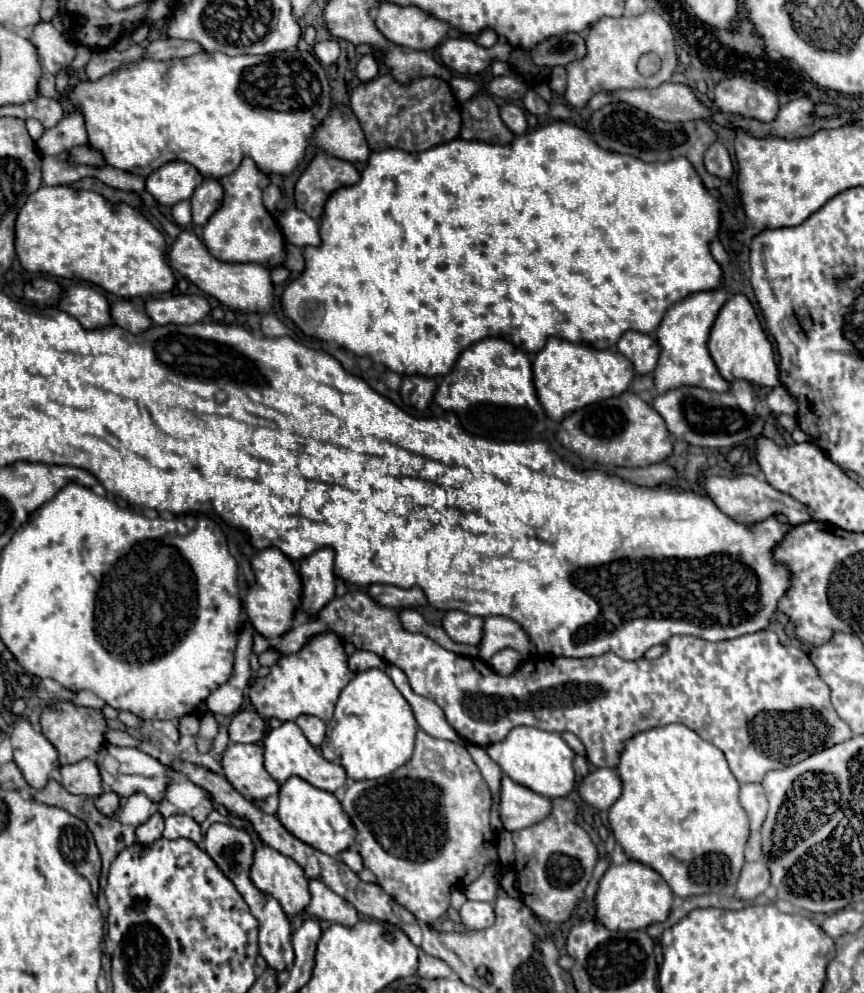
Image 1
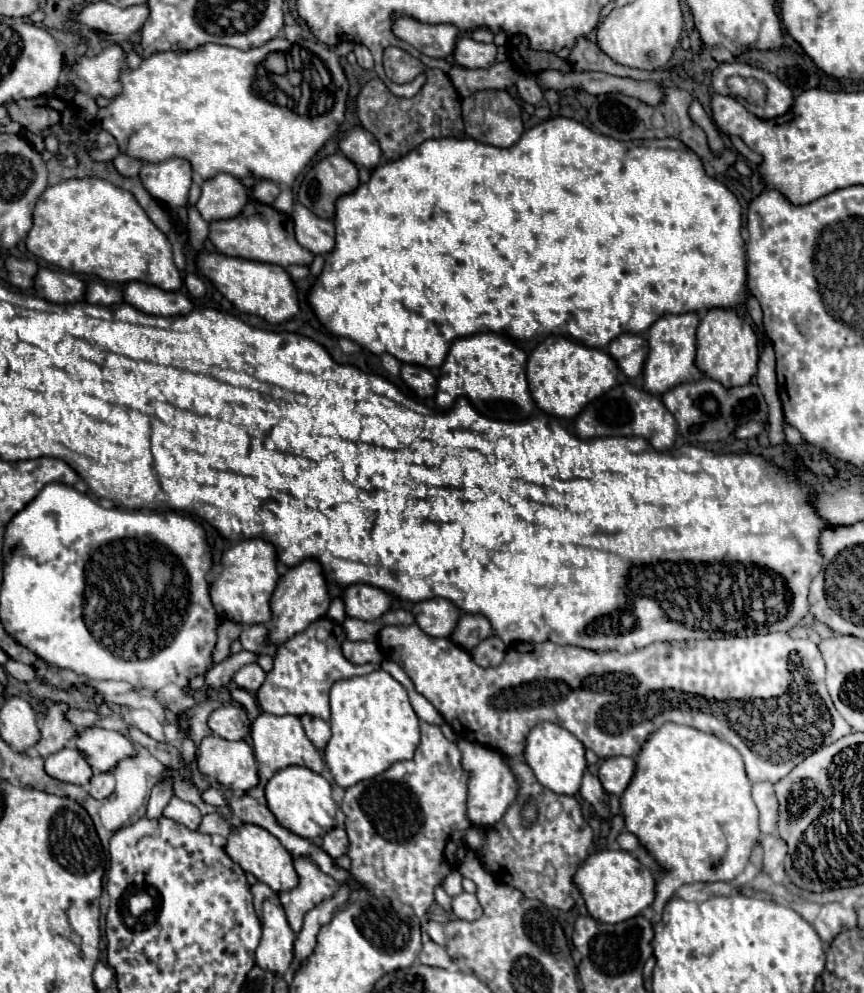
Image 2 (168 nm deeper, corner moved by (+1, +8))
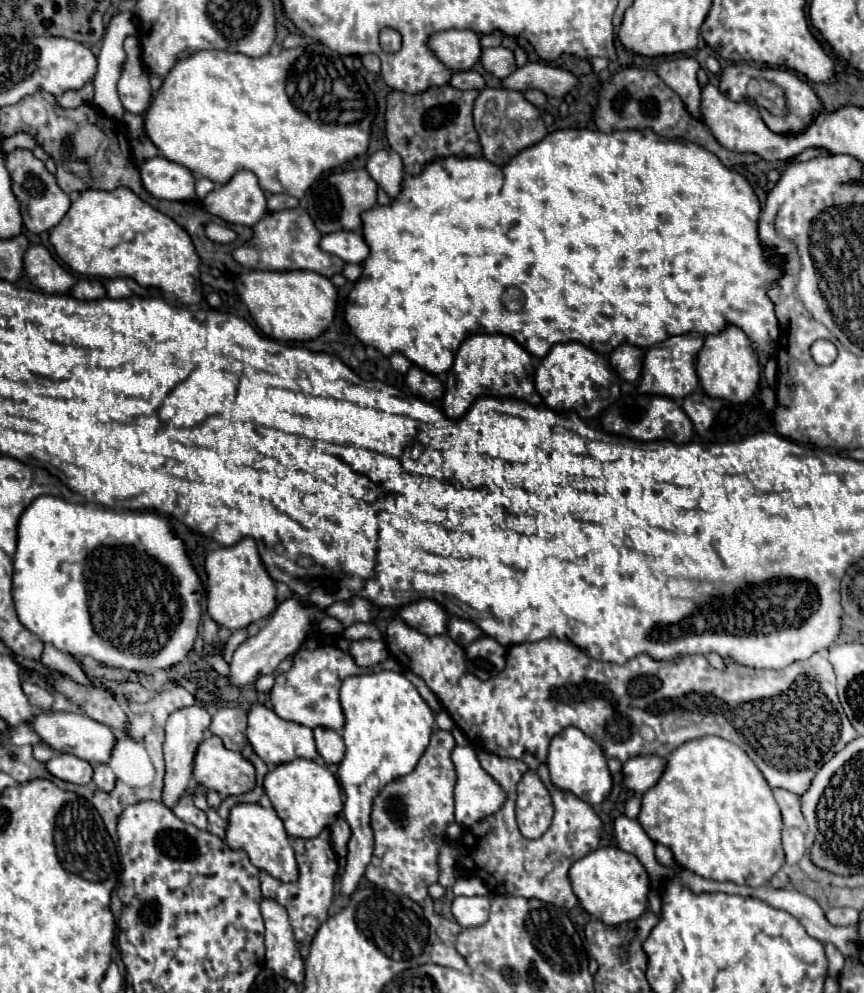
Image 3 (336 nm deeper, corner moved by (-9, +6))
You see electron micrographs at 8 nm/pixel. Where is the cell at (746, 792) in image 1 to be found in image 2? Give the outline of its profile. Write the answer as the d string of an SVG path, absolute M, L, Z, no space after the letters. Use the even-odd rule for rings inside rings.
M766 781L752 785L752 797L760 811L760 831L774 833L778 823L778 799L774 795L774 785Z

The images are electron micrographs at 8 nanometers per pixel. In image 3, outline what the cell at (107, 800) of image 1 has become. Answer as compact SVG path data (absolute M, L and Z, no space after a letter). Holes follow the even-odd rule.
M96 765L96 767L94 767L94 777L92 777L92 781L96 783L96 787L98 787L100 791L110 793L110 791L114 789L114 785L116 785L116 775L114 775L114 771L112 771L108 765Z

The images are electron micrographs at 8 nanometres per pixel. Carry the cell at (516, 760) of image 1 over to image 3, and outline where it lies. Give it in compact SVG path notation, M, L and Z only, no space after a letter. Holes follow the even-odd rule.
M566 727L562 733L554 735L554 739L550 741L550 747L548 747L546 765L550 769L552 783L560 791L570 791L578 799L582 799L590 805L602 803L604 797L612 789L612 777L610 777L610 771L608 771L606 757L602 753L602 749L588 735L584 735L576 727Z

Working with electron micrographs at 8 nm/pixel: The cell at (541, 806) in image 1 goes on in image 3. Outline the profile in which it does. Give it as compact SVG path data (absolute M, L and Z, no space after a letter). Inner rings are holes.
M470 745L466 747L456 747L452 753L454 759L454 769L458 775L456 781L456 789L454 789L454 797L456 797L456 823L460 827L474 827L478 825L484 817L490 817L492 813L496 813L504 801L506 801L506 791L500 787L498 781L494 781L492 775L488 775L480 761L478 761L478 751Z

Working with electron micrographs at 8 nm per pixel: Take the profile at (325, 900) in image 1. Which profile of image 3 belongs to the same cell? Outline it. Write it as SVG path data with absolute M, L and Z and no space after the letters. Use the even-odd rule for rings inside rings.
M324 829L318 837L314 839L294 839L294 851L296 851L296 861L300 869L300 877L294 883L282 883L268 873L260 871L260 883L262 883L262 897L272 897L280 905L286 907L290 923L294 927L294 935L298 939L300 955L302 959L308 957L310 945L312 945L312 935L318 931L318 927L330 917L332 909L332 899L334 899L334 879L338 871L336 863L336 853L330 845L330 831Z

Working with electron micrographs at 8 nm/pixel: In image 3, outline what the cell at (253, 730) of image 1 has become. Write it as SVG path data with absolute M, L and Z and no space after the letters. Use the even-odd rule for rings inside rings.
M222 707L216 709L212 715L210 723L210 733L218 735L224 745L232 751L242 751L244 745L248 743L246 739L246 725L248 725L248 715L240 707Z

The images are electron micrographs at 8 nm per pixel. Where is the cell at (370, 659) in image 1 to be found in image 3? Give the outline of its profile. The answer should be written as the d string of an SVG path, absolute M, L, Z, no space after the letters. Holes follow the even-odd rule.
M364 639L364 641L352 641L350 655L356 661L356 665L360 665L360 667L374 667L388 657L388 649L386 649L384 641Z

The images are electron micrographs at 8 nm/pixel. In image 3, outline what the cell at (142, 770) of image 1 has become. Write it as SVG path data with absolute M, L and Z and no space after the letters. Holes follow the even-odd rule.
M62 711L42 713L42 715L36 715L30 725L44 739L44 743L48 743L52 749L72 753L72 755L88 761L90 765L108 763L112 757L114 745L116 745L116 735L112 733L112 729L108 725L82 717L82 715L76 715L76 713L62 713Z

